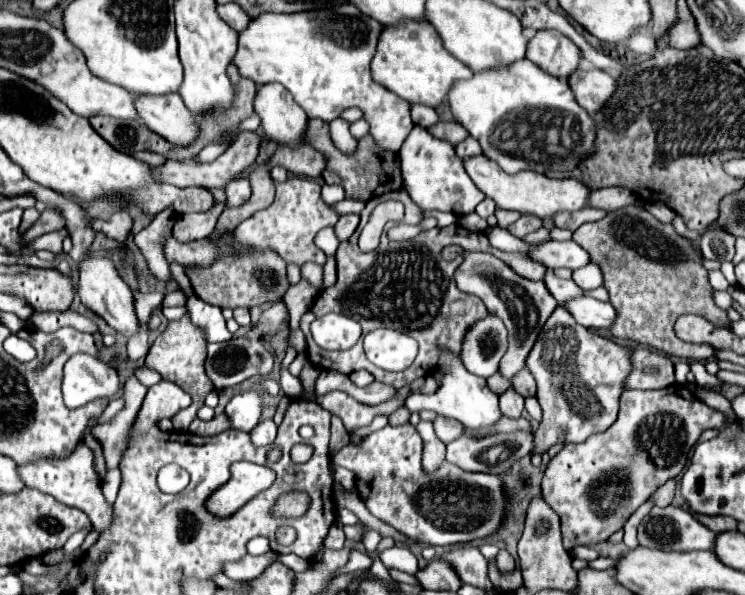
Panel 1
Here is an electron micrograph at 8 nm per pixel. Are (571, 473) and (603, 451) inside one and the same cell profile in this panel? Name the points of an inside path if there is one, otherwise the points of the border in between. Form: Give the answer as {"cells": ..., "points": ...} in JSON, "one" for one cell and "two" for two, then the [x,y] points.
{"cells":"one","points":[[586,461]]}

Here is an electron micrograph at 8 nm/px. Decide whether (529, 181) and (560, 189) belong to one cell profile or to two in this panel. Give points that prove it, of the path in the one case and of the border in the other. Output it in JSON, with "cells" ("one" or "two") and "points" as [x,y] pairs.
{"cells":"one","points":[[544,181]]}

